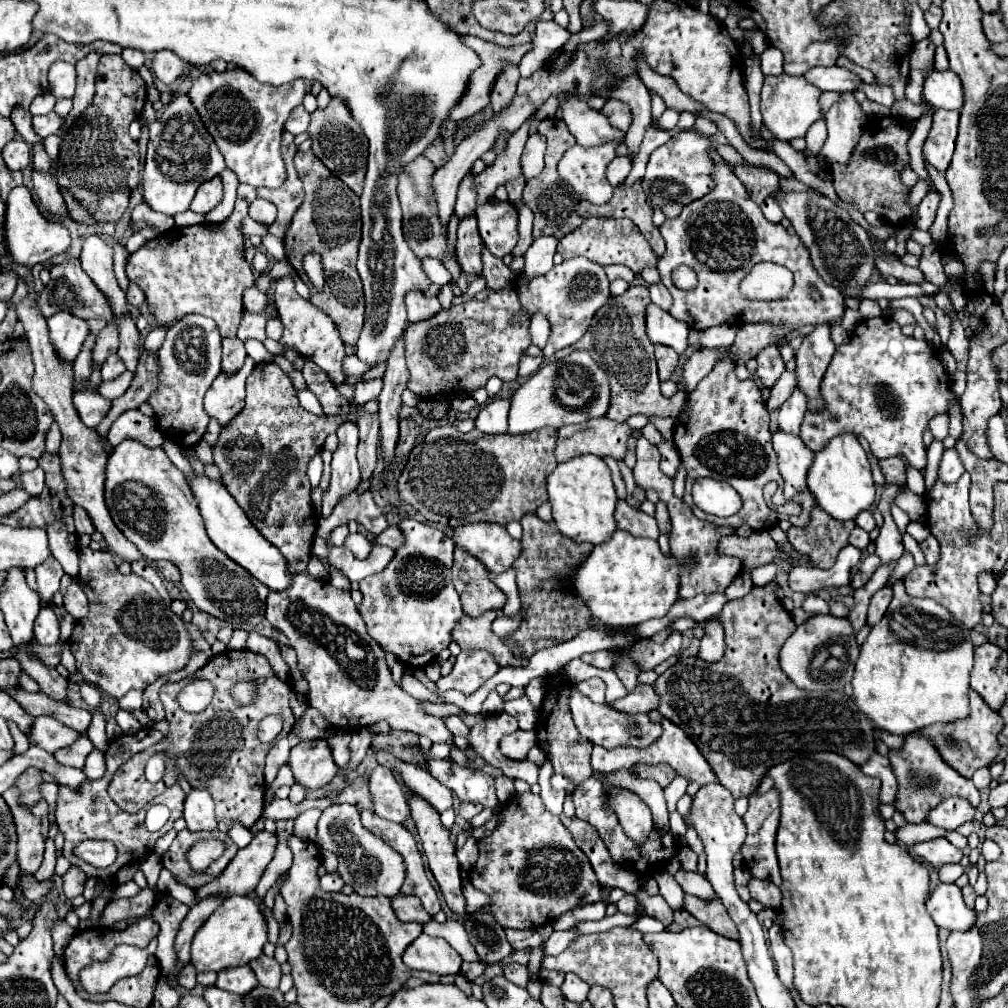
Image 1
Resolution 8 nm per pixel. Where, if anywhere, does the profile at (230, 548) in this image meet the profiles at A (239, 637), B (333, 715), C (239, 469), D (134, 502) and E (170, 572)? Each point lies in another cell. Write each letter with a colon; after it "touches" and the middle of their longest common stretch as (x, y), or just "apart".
A: apart
B: touches (285, 587)
C: touches (256, 528)
D: touches (214, 543)
E: apart

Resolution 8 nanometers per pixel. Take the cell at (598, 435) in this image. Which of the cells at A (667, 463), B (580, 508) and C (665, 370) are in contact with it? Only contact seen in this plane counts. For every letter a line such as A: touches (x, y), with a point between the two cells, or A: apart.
A: apart
B: touches (581, 455)
C: apart

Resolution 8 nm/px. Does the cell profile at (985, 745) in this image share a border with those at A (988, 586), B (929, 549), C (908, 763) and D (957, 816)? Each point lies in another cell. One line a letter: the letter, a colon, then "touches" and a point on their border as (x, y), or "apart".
A: apart
B: apart
C: touches (941, 758)
D: apart

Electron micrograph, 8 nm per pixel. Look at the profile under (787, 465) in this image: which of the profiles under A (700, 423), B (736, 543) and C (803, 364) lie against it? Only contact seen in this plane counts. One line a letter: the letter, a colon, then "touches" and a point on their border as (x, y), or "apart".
A: touches (777, 458)
B: apart
C: apart

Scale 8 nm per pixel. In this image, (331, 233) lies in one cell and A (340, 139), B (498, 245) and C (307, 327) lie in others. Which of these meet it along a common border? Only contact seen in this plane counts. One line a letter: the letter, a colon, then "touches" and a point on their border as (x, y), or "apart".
A: touches (334, 173)
B: apart
C: touches (330, 319)

